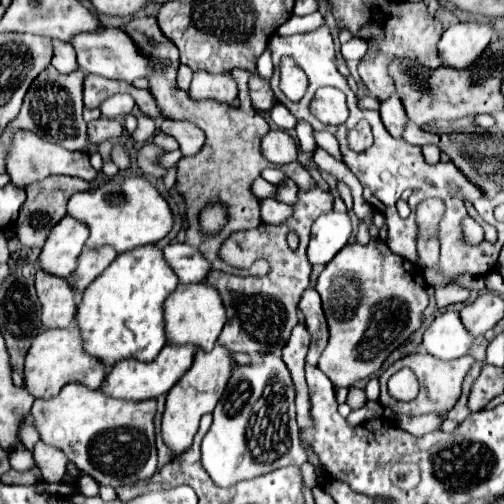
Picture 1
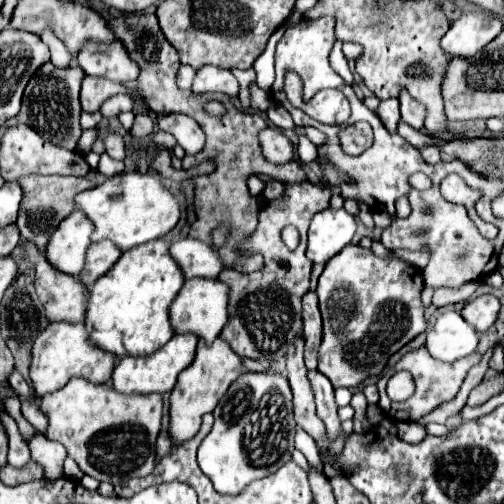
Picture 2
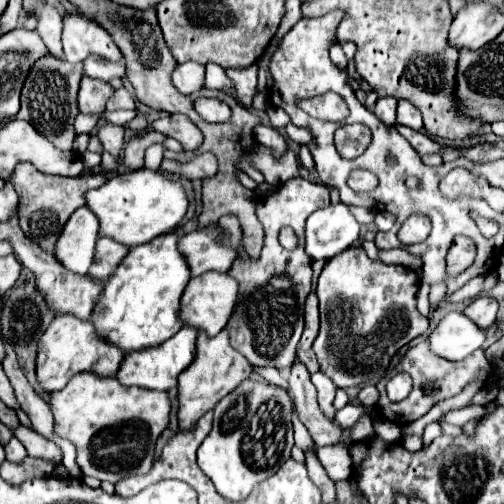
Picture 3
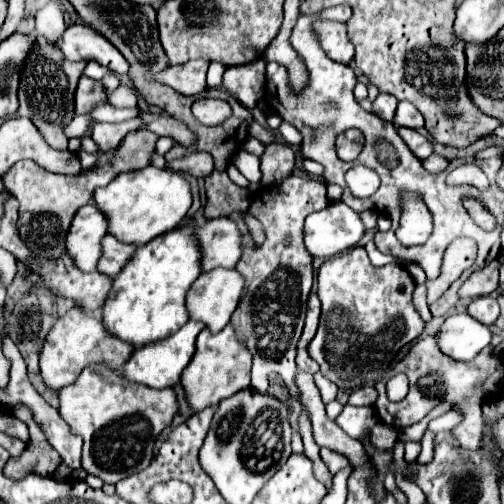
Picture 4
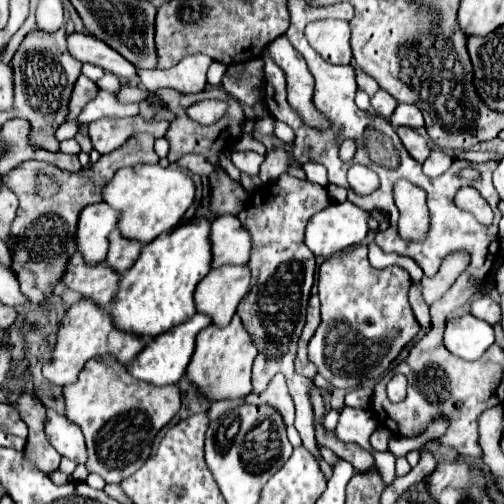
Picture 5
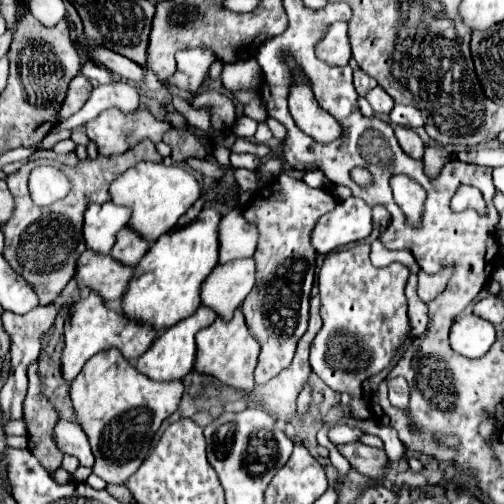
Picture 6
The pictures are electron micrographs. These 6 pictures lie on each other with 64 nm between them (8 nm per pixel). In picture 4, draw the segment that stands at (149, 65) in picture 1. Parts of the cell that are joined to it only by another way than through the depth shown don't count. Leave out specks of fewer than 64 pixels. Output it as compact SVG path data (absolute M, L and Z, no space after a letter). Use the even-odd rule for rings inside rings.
M90 60L90 62L86 64L86 72L88 72L88 76L94 78L94 80L102 80L106 74L112 74L110 68L104 68L102 64L96 64L94 60Z

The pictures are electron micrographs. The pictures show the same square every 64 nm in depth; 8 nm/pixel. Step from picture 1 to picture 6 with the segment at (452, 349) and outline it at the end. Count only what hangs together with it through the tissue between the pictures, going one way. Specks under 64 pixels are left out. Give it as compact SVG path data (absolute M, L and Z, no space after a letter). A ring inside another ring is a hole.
M458 316L450 328L450 346L466 358L484 356L496 340L494 326L480 316Z

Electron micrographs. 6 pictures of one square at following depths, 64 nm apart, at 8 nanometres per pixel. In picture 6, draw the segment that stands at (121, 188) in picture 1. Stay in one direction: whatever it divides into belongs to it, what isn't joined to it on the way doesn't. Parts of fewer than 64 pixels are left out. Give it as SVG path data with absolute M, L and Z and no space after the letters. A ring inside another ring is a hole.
M140 162L128 172L122 172L110 188L110 202L118 206L126 206L132 210L128 228L140 232L144 240L154 242L168 230L172 230L178 218L200 198L200 186L192 172L182 164L154 164L154 162Z

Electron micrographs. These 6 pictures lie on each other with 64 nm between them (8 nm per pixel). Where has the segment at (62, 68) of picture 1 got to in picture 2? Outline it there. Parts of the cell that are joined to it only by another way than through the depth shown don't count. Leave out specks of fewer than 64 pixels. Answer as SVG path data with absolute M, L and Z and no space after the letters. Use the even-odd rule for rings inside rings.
M44 30L42 34L40 34L40 38L48 44L48 48L50 48L50 52L52 52L52 64L56 66L56 68L68 68L70 64L72 64L72 54L66 50L66 46L52 34L52 32L48 32L48 30Z

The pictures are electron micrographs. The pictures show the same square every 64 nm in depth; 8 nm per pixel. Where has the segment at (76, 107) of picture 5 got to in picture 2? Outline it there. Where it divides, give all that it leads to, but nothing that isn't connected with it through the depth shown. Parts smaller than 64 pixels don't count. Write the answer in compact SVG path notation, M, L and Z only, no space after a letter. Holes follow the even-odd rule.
M86 76L82 82L82 92L80 92L80 102L84 112L96 112L100 110L102 102L108 100L114 94L132 94L124 84L116 84L106 78L96 78L96 76Z

